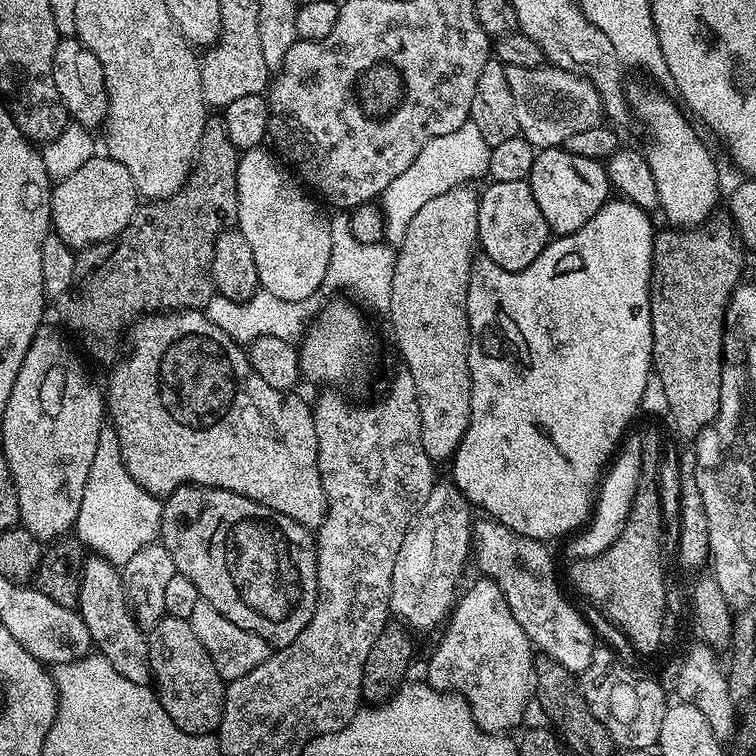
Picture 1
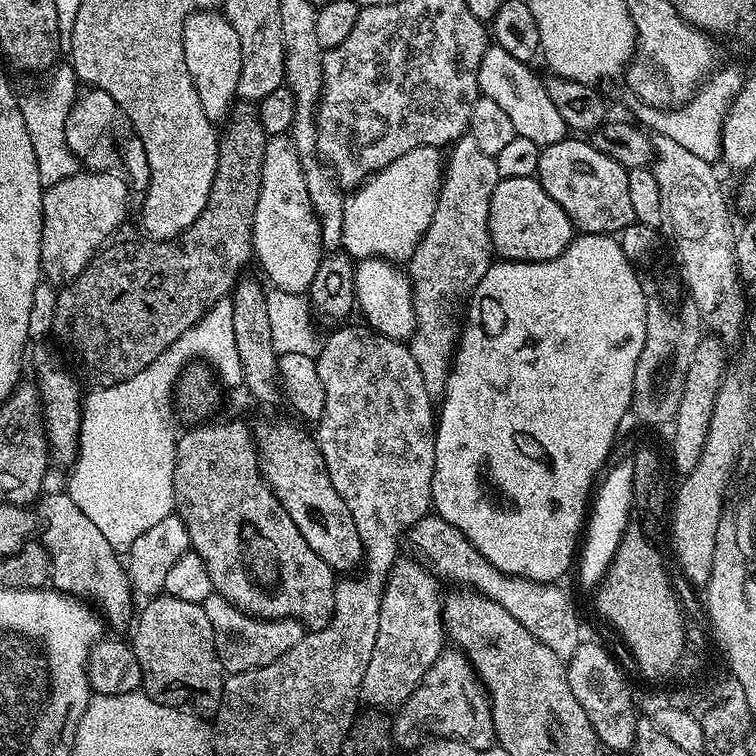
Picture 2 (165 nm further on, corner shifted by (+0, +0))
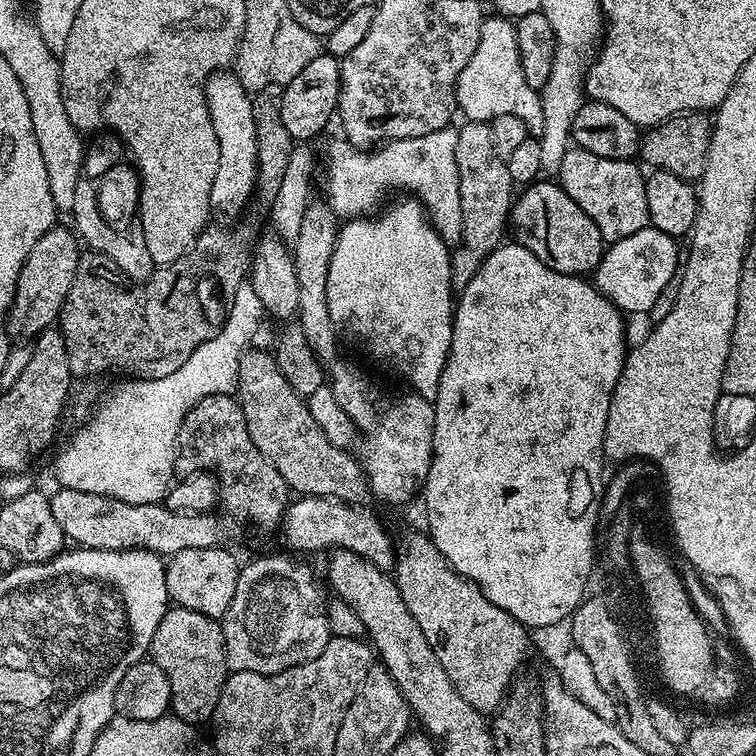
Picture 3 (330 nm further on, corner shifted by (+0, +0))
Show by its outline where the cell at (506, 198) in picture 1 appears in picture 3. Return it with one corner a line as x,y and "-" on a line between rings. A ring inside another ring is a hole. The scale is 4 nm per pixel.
540,178
527,185
524,192
512,201
510,232
515,243
521,244
530,254
534,254
548,268
571,276
584,276
595,273
604,256
606,242
594,226
590,214
566,194
559,183
552,184
548,178

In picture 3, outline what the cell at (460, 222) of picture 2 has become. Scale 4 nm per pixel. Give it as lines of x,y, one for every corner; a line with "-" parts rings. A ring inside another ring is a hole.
468,120
464,125
459,125
456,132
455,155
458,164
458,186
461,187
464,228
461,230
461,243
451,249
450,261
452,260
452,280
457,284
457,289
463,290
470,282
470,278
478,274
485,258
495,248
500,247
505,239
506,225
512,211
514,185
505,157
498,155
494,151
494,142
490,142
490,123

